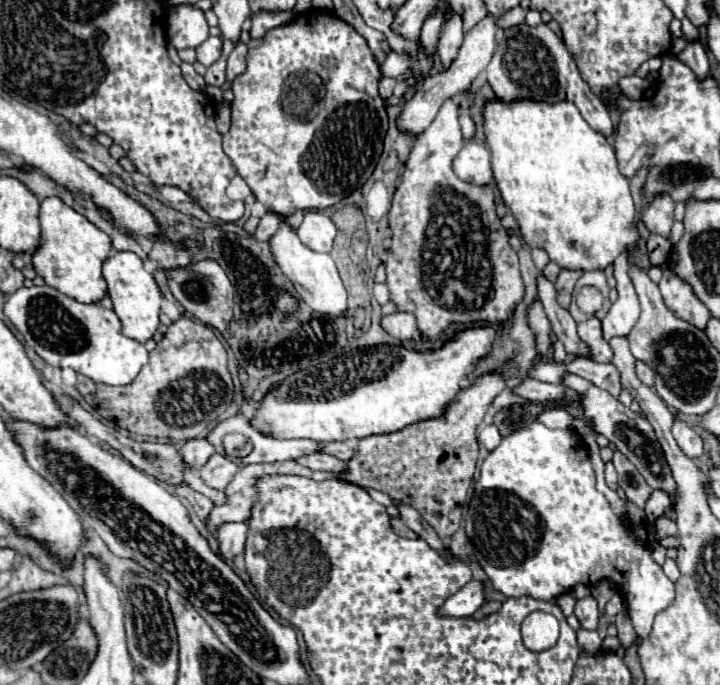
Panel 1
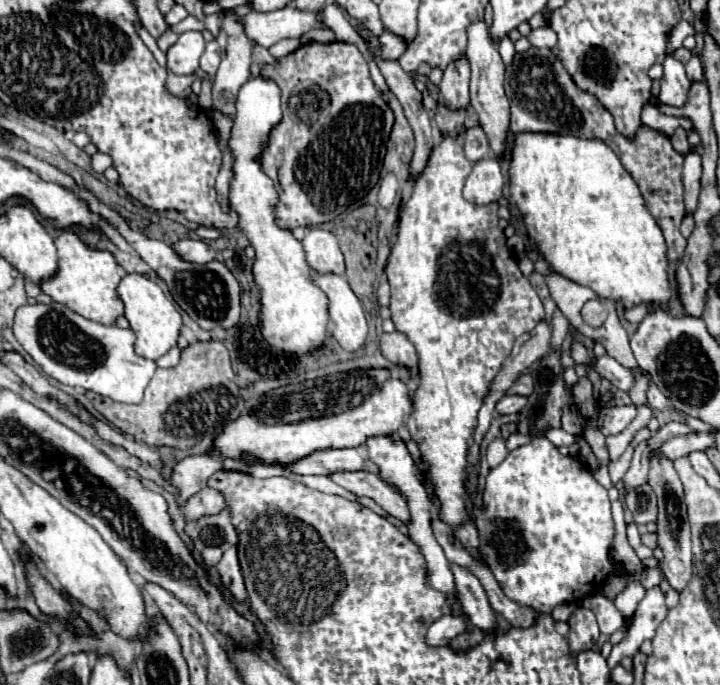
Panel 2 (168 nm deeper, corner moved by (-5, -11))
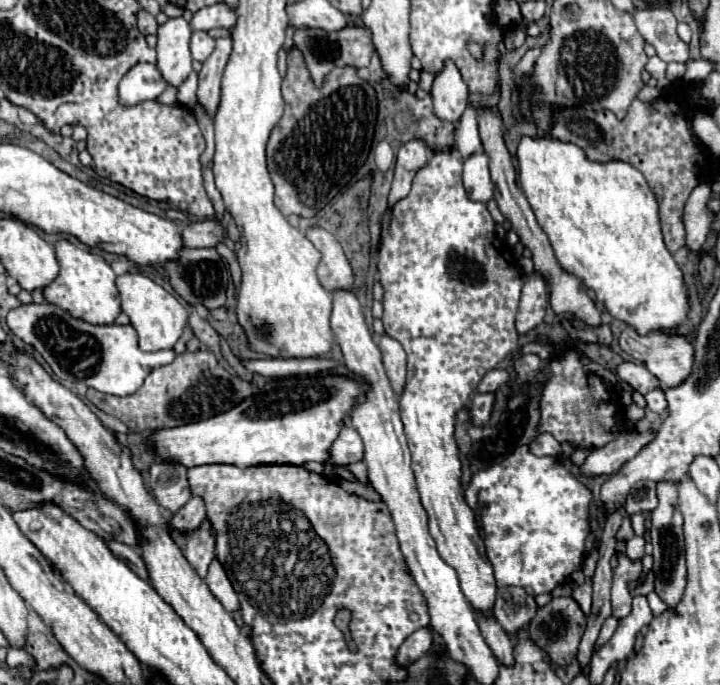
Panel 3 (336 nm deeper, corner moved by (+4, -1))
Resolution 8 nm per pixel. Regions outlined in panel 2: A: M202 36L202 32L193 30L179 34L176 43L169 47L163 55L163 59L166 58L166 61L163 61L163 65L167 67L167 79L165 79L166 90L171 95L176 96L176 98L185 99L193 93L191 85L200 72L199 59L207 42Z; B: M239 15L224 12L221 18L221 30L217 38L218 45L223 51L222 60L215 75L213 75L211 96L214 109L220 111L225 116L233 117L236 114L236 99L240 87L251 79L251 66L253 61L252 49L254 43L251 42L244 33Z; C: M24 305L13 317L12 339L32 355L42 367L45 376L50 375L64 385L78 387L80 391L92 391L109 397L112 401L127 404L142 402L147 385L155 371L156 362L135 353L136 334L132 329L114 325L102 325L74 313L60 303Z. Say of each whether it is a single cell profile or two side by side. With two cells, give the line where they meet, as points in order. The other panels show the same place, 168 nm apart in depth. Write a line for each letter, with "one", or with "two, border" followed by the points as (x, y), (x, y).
A: two, border (167, 70), (169, 69), (175, 74), (195, 73), (197, 75)
B: one
C: one

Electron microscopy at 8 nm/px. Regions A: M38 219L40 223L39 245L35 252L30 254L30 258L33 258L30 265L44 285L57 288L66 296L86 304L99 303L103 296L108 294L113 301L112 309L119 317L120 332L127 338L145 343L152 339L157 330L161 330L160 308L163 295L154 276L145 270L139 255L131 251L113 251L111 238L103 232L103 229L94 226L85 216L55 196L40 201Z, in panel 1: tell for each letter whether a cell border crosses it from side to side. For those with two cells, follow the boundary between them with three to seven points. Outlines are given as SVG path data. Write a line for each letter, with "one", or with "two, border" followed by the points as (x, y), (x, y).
A: two, border (113, 251), (101, 265), (102, 277), (106, 284), (106, 293)

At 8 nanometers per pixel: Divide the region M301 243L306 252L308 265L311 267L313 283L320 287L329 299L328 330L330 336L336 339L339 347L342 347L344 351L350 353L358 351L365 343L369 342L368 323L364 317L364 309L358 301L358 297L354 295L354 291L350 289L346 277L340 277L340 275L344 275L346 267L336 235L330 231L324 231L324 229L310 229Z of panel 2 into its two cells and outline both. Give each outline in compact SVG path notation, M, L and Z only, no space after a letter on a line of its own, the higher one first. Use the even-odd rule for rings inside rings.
M310 229L301 243L311 270L321 274L344 275L344 257L334 233L324 229Z
M311 270L313 283L320 287L329 304L328 330L333 339L336 339L339 347L344 351L354 353L369 342L368 323L364 317L364 309L350 289L346 277L335 274L321 274Z

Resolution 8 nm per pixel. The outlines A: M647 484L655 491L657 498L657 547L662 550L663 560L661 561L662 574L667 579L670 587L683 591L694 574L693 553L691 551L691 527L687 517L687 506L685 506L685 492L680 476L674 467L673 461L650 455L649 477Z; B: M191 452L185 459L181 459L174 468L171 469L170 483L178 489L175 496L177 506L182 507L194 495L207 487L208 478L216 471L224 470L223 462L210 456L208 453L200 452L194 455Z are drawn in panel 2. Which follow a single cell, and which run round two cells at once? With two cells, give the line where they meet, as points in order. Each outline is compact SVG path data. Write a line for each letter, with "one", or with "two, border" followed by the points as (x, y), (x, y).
A: one
B: one

